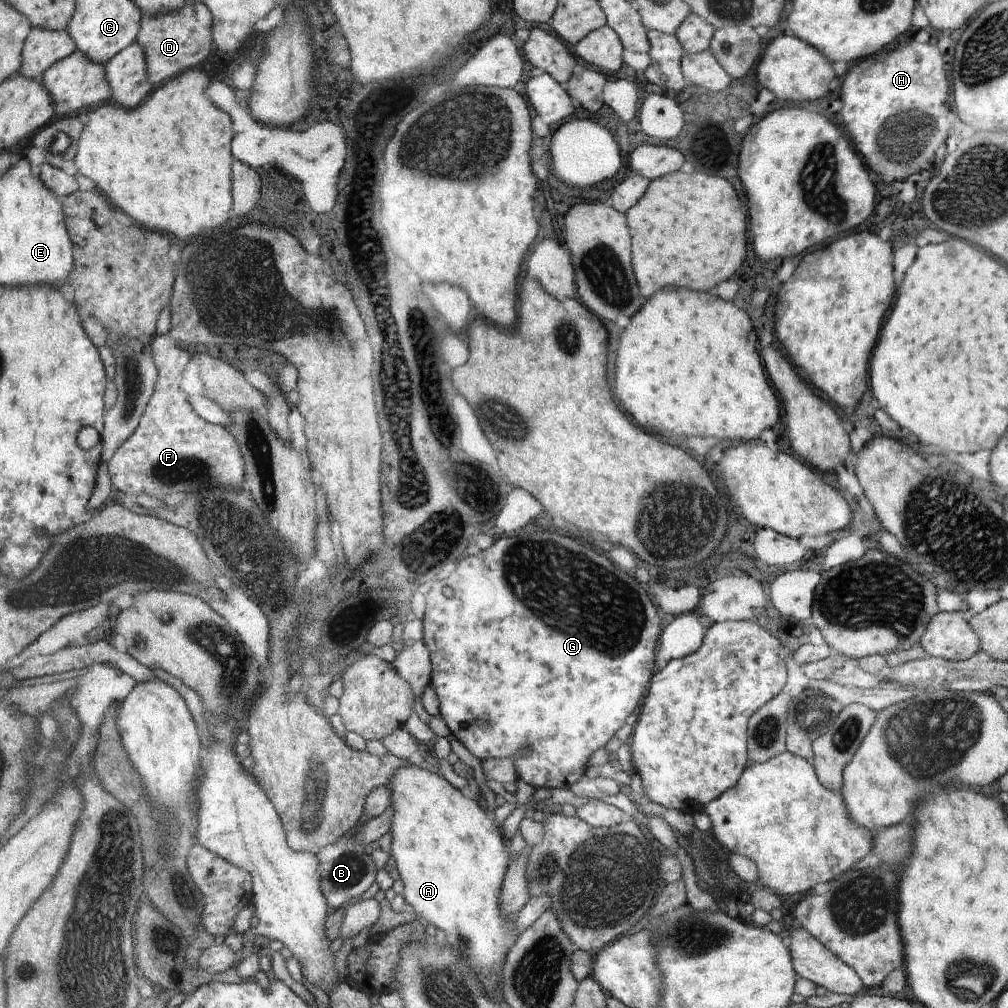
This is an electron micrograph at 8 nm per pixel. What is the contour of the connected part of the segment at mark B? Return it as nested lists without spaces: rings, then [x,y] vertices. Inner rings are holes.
[[[354,830],[316,854],[320,870],[320,890],[325,896],[326,904],[334,911],[361,898],[376,880],[377,870],[372,856],[365,852],[364,844],[356,840],[356,836],[358,832]]]

